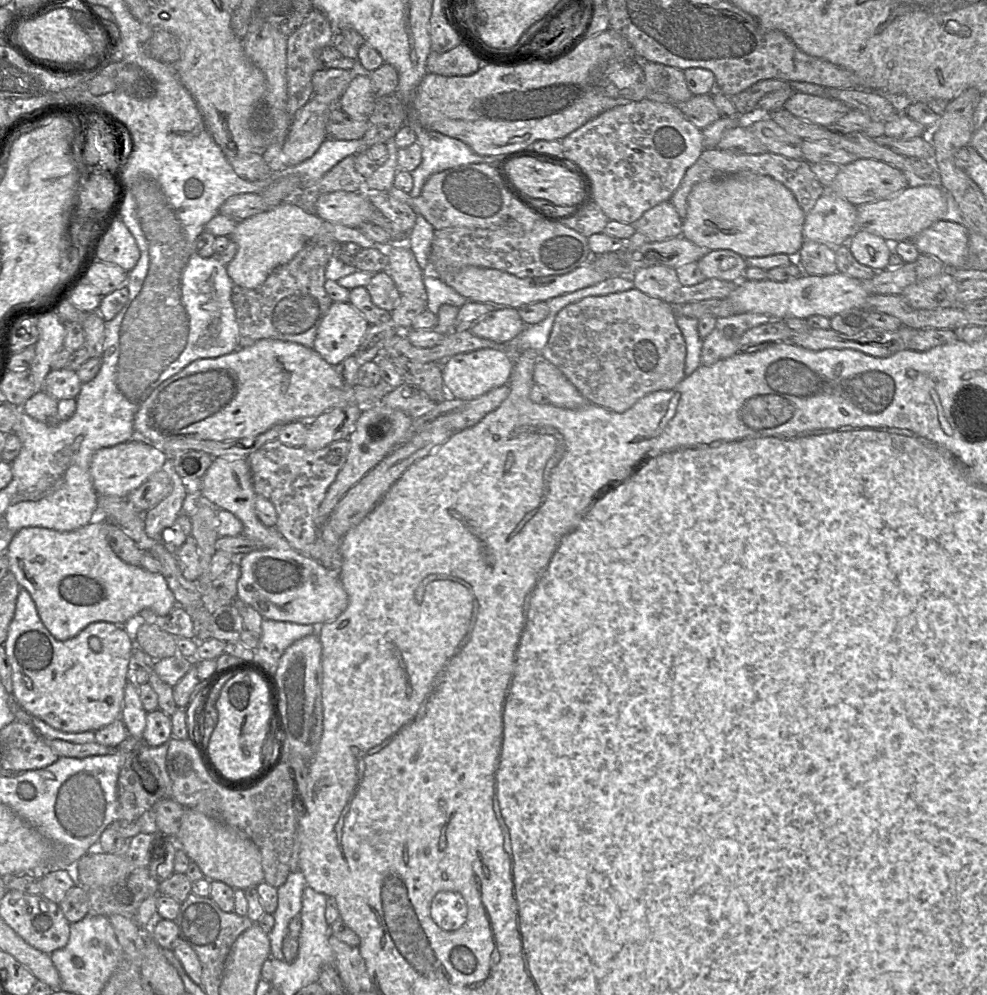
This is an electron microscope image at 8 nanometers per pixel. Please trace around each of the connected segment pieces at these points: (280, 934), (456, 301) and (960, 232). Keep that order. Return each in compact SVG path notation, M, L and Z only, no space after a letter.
M300 870L290 872L285 883L277 888L277 908L273 914L274 926L268 933L271 946L271 957L284 960L282 944L288 935L290 920L301 912L302 893L307 885Z
M424 272L424 287L426 290L426 309L437 315L443 304L462 307L468 300L452 287L442 282L435 274Z
M940 220L921 231L912 241L921 254L936 256L949 268L966 268L969 230L964 225Z

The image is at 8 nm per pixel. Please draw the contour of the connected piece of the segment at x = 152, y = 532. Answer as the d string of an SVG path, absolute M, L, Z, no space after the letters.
M172 458L165 461L162 469L170 478L172 490L160 503L143 514L145 532L156 541L162 541L162 532L182 513L182 505L187 494L187 484L178 475Z

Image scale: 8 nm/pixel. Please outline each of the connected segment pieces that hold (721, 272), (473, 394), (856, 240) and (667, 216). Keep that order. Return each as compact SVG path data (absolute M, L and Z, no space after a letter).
M727 249L708 251L697 262L705 278L729 282L740 281L747 268L743 256Z
M487 348L456 354L443 361L441 367L443 382L449 396L470 400L508 384L514 369L514 361L505 350Z
M856 231L848 241L855 259L876 272L887 269L893 245L882 237L863 231Z
M670 200L661 202L643 213L632 225L635 232L647 236L651 242L664 241L682 235L682 220Z

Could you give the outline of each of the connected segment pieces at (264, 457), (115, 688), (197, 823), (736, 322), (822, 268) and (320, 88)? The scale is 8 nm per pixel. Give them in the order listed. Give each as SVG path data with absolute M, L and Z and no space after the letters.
M275 439L263 444L246 458L254 491L273 503L277 512L276 530L299 553L319 535L315 517L329 487L343 467L348 452L348 439L334 441L316 451L304 446L286 446Z
M21 588L3 646L12 667L11 695L32 717L39 718L51 727L67 733L96 732L121 718L127 670L134 648L133 627L131 629L130 626L124 627L109 622L94 622L75 637L59 641L44 626L29 592Z
M184 808L181 825L174 837L179 848L195 862L205 878L245 890L264 881L262 857L256 844L236 827L213 820L201 812Z
M742 313L717 318L713 331L703 339L701 365L712 365L740 351L740 339L749 329L772 319L765 314Z
M804 240L795 259L807 275L831 275L838 271L835 248L826 244Z
M321 69L312 77L313 95L319 102L338 104L350 82L357 76L355 71L344 69Z

